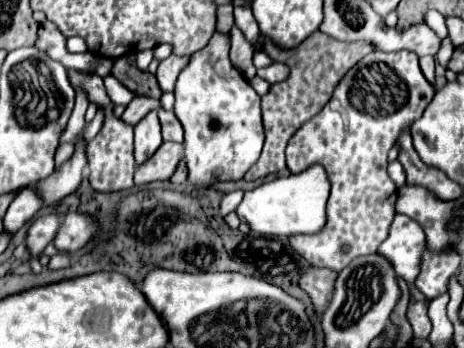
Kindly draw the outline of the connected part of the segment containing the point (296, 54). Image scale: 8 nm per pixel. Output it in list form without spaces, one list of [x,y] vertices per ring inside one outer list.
[[[320,30],[314,32],[306,42],[302,42],[298,48],[284,50],[274,46],[270,40],[266,40],[264,52],[270,54],[272,60],[284,62],[290,66],[290,76],[282,82],[272,84],[270,92],[262,96],[262,122],[264,122],[264,132],[266,132],[266,142],[262,148],[262,154],[258,162],[246,172],[244,180],[252,182],[258,178],[264,178],[268,174],[280,172],[286,162],[284,162],[284,148],[292,134],[308,120],[312,120],[324,104],[330,100],[334,86],[342,80],[342,76],[366,54],[370,54],[374,48],[366,42],[338,42]]]

